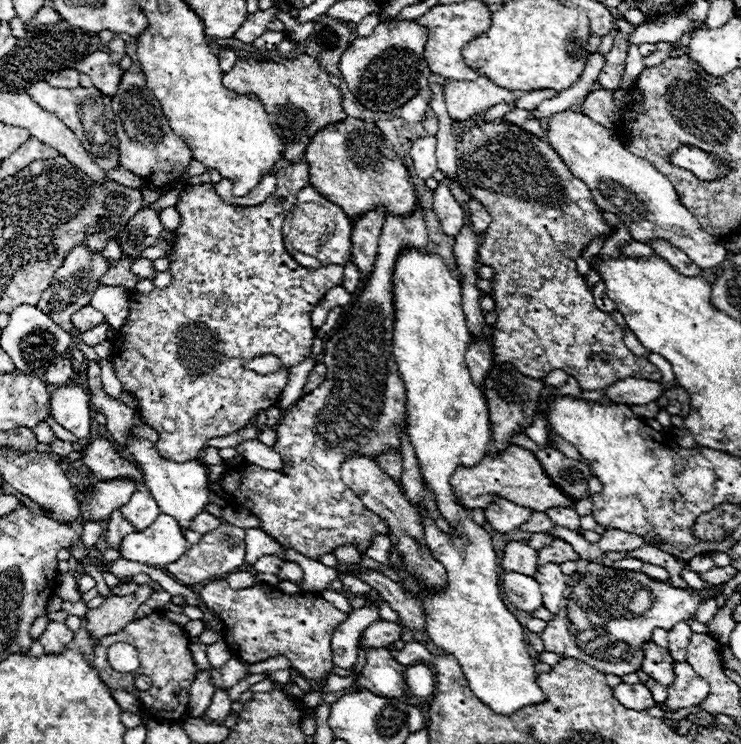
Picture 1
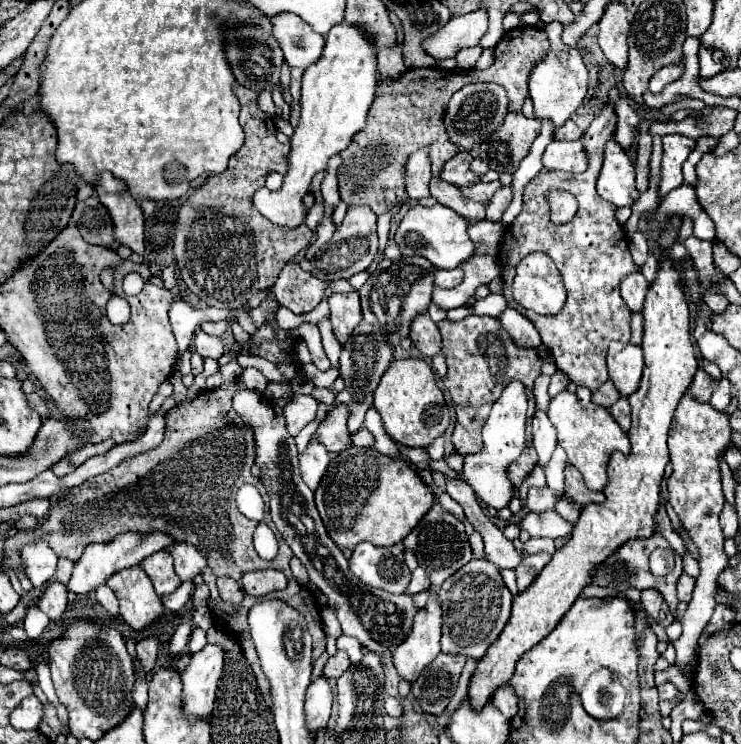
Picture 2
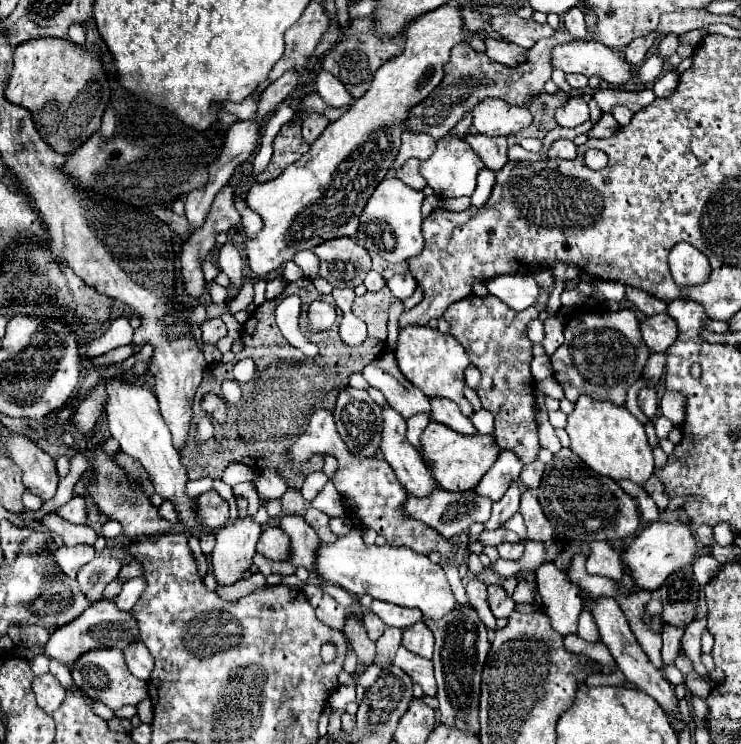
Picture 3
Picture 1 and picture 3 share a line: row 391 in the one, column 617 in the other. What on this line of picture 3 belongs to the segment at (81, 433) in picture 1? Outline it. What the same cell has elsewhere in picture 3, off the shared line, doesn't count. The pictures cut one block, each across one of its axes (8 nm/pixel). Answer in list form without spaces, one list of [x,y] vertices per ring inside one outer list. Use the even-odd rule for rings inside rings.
[[[572,40],[554,46],[550,64],[564,74],[598,74],[602,80],[614,86],[628,82],[634,74],[634,66],[626,64],[618,52],[594,40]]]

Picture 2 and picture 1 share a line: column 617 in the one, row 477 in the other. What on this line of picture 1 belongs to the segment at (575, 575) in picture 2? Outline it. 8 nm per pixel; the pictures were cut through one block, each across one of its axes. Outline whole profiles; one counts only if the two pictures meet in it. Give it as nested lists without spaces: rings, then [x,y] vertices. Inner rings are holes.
[[[508,446],[504,454],[486,454],[486,458],[474,466],[474,468],[458,468],[452,478],[454,494],[458,502],[466,508],[488,508],[490,502],[498,498],[512,500],[514,504],[522,504],[526,508],[532,508],[536,512],[544,512],[554,506],[574,506],[576,500],[572,496],[566,496],[544,472],[538,458],[520,446]]]

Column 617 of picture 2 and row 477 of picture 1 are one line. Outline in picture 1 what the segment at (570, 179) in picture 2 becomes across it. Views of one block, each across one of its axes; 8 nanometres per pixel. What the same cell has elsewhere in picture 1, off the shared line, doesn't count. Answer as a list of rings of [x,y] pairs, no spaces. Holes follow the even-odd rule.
[[[422,208],[408,218],[388,216],[380,238],[370,278],[356,294],[356,302],[344,308],[338,328],[324,342],[320,360],[326,364],[326,380],[302,396],[276,426],[274,452],[282,456],[284,474],[264,470],[256,464],[230,468],[222,474],[220,486],[232,506],[250,510],[260,518],[262,528],[282,546],[318,560],[342,544],[354,544],[362,552],[370,546],[372,534],[386,534],[388,524],[368,510],[356,494],[340,480],[342,462],[356,456],[378,460],[386,450],[400,452],[400,432],[406,422],[406,392],[392,354],[394,292],[392,274],[398,256],[406,248],[424,250],[428,244]]]

